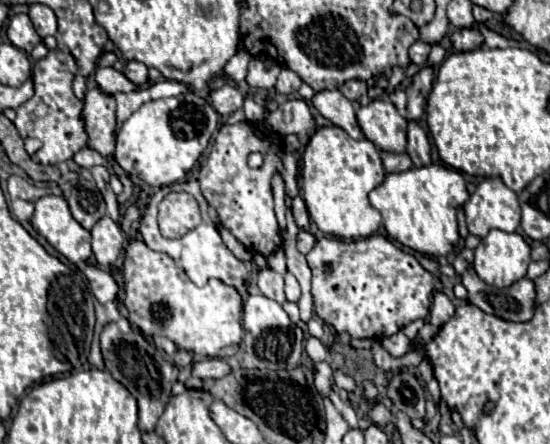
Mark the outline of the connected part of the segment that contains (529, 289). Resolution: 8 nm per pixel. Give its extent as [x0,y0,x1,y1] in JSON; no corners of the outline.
[460,264,534,322]

